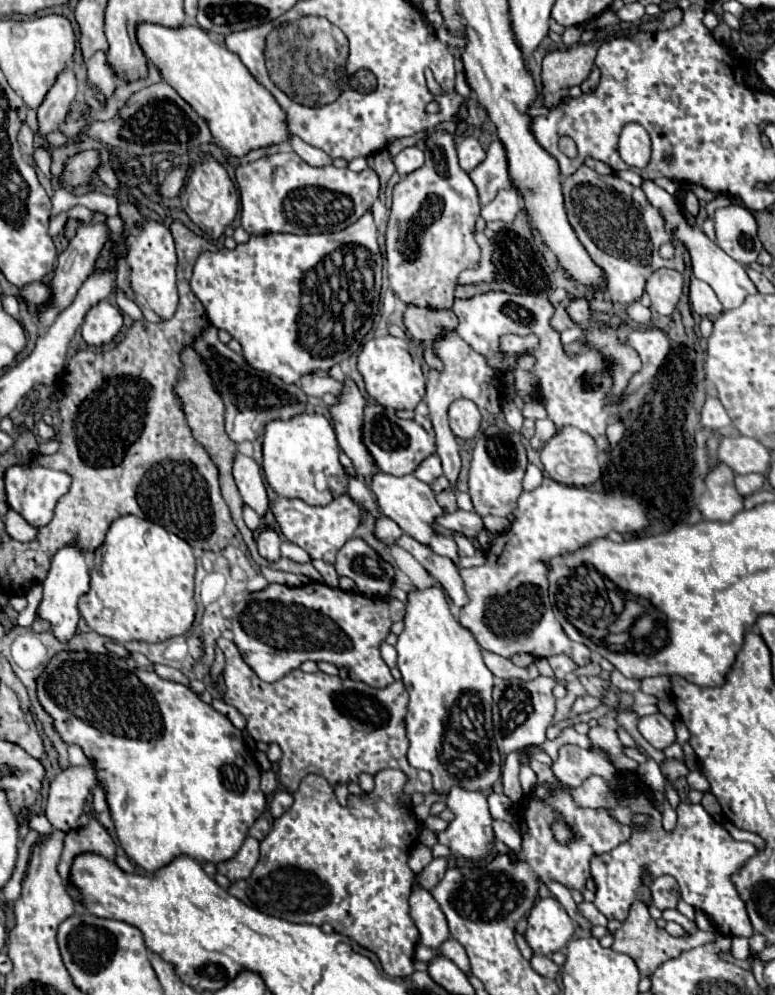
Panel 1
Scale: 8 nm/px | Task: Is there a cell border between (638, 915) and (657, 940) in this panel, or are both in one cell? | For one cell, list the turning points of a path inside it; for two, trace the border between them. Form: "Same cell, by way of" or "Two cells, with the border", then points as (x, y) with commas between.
Same cell, by way of (639, 933)

